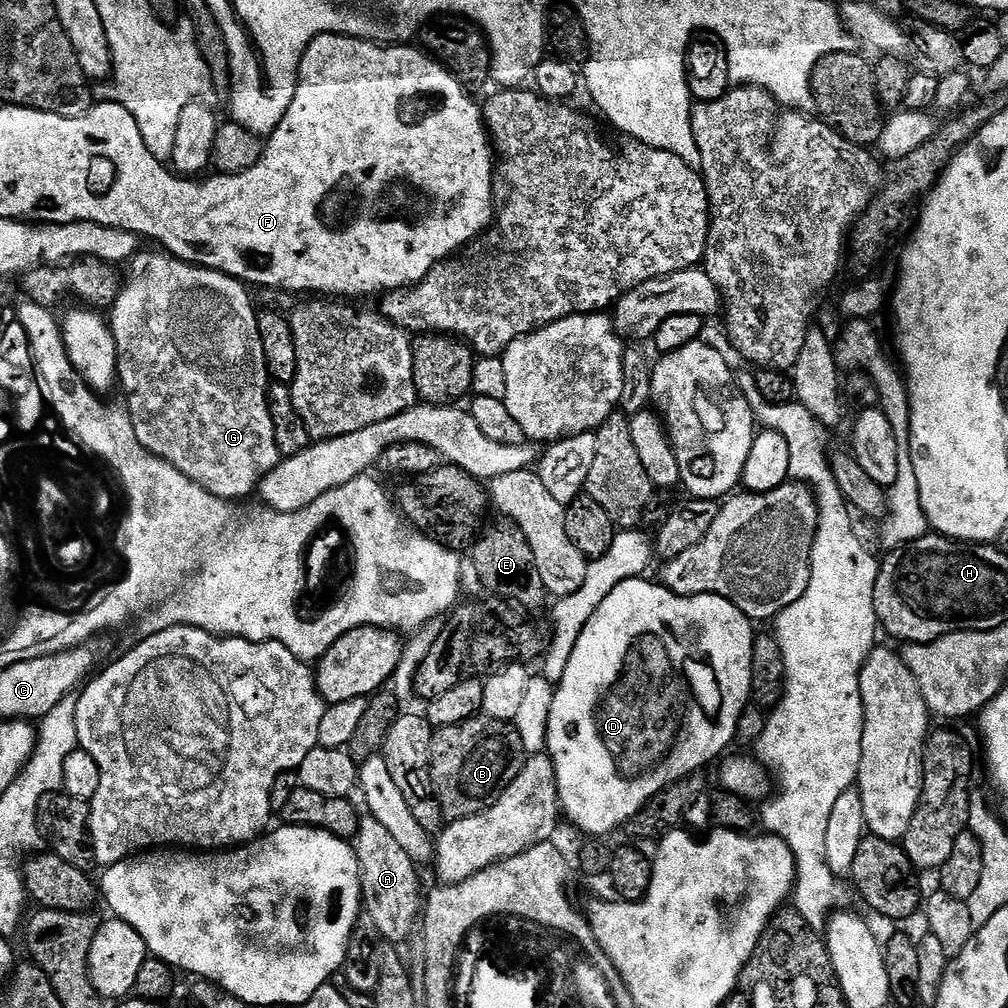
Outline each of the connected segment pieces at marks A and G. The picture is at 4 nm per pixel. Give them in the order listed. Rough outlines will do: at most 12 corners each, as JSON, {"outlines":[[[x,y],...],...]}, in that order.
{"outlines":[[[370,814],[354,847],[363,911],[400,946],[422,916],[418,866]],[[140,250],[110,309],[145,453],[243,501],[282,459],[249,289]]]}

